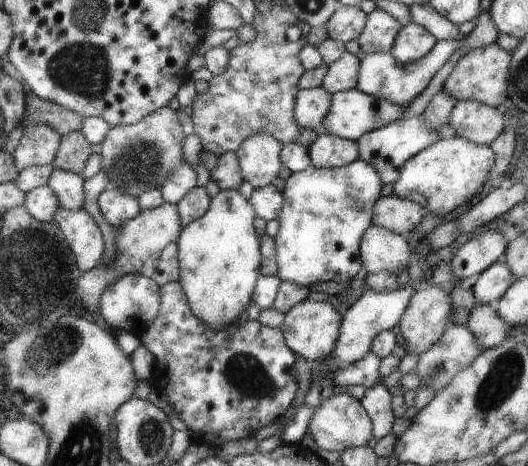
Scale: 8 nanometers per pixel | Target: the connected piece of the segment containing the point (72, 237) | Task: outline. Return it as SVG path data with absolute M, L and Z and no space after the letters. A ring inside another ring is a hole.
M61 206L53 221L62 229L62 235L70 243L80 271L85 273L103 265L103 259L107 259L107 235L103 235L103 227L99 227L99 219L95 219L95 215L90 215L84 208L70 211Z

